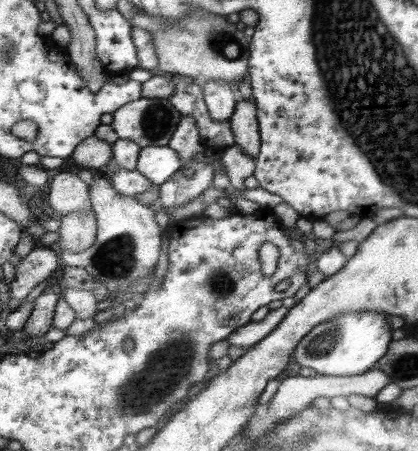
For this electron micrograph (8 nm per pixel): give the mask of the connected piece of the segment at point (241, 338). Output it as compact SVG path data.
M282 305L277 309L269 311L262 321L254 321L246 326L241 326L225 339L232 346L242 346L242 348L250 349L272 333L288 313L289 309Z

